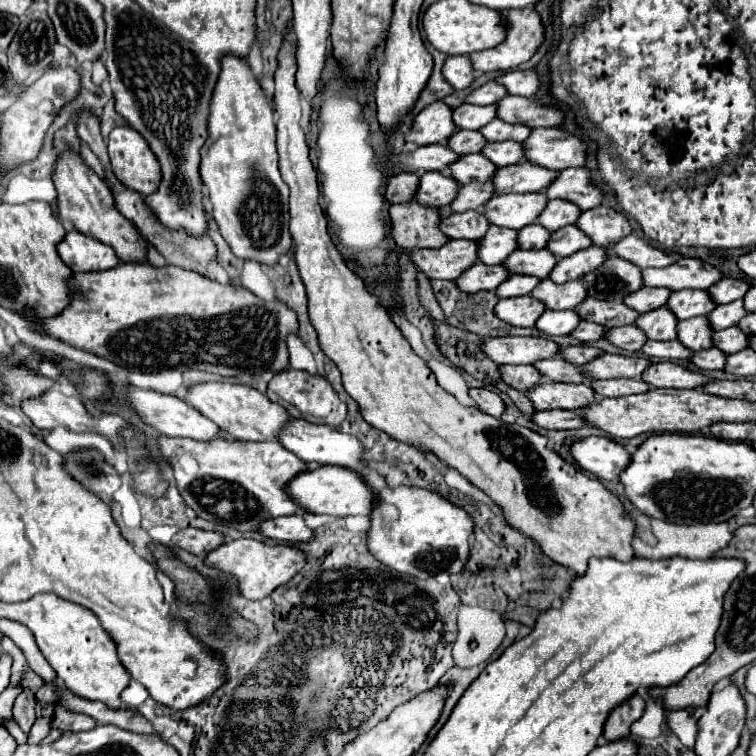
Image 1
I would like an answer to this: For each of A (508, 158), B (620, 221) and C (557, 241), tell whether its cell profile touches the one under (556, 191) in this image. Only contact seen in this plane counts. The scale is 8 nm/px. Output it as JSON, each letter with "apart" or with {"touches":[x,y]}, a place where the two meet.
{"A":"apart","B":{"touches":[593,207]},"C":"apart"}

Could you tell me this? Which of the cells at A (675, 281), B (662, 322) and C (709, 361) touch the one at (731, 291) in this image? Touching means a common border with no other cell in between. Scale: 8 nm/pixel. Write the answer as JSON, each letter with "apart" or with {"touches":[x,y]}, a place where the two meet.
{"A":{"touches":[715,283]},"B":"apart","C":"apart"}

